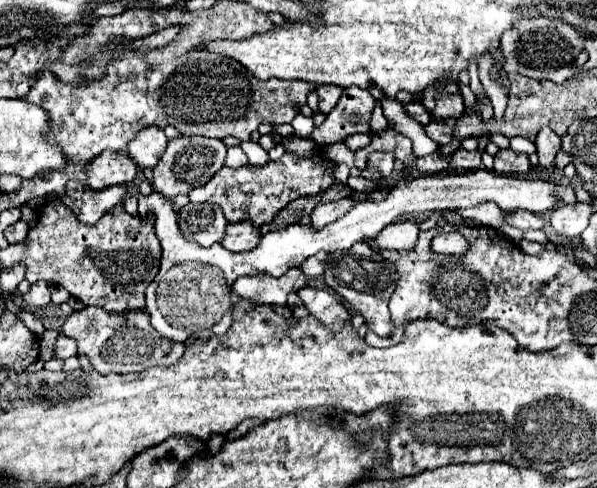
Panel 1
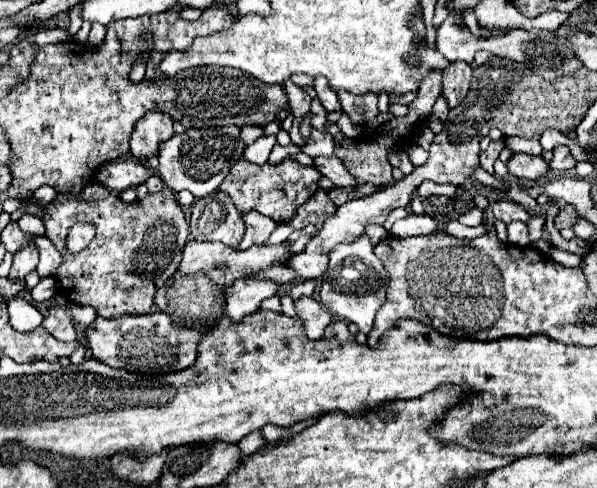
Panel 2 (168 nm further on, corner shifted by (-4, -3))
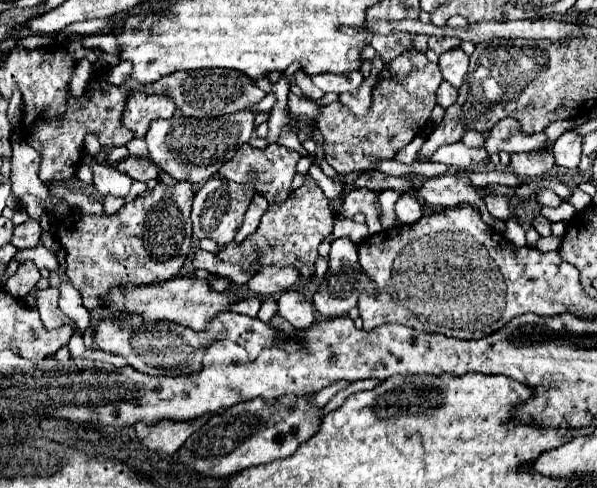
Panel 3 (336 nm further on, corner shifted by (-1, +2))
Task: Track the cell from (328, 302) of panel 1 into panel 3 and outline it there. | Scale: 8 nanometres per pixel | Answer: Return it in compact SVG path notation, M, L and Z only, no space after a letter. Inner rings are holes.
M287 290L279 296L279 310L277 310L293 328L301 330L315 322L315 306L305 298L305 294Z

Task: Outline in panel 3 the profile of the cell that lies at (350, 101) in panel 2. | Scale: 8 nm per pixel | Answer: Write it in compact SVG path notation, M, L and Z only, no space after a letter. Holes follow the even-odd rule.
M353 72L353 74L317 74L311 78L319 88L323 88L325 92L333 92L333 94L343 94L343 92L357 92L359 86L363 84L363 74L361 72Z

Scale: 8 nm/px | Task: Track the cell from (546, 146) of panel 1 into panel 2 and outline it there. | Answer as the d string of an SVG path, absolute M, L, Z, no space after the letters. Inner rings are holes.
M554 147L554 159L550 161L550 167L556 171L568 171L576 165L576 159L572 157L572 153L568 151L568 147Z

